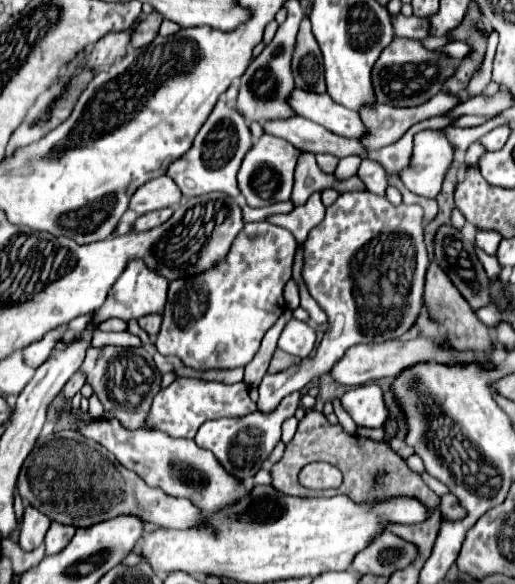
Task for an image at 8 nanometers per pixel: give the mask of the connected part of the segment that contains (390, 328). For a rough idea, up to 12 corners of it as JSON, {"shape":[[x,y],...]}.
{"shape":[[345,192],[305,240],[329,330],[257,410],[355,344],[407,332],[429,260],[421,206]]}

